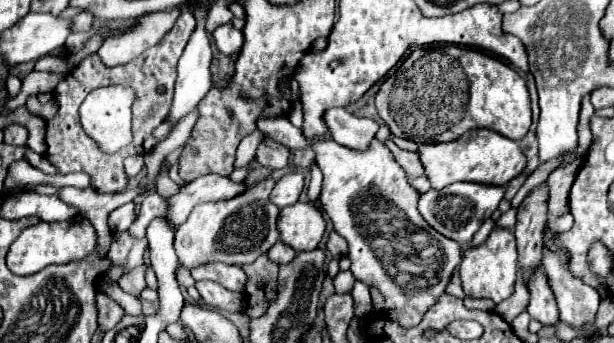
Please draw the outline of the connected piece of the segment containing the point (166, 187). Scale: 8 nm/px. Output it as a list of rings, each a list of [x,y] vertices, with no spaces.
[[[164,160],[162,162],[162,168],[158,172],[158,178],[156,178],[156,192],[158,194],[164,194],[166,198],[172,196],[176,192],[176,188],[180,188],[178,184],[174,184],[170,178],[168,178],[168,162]]]

